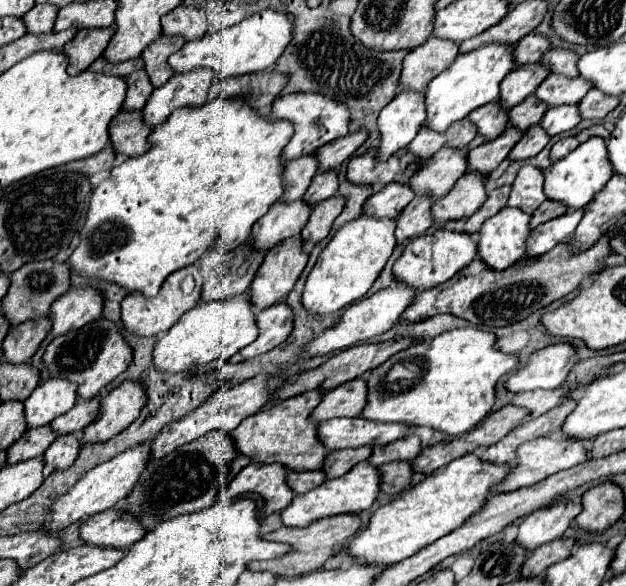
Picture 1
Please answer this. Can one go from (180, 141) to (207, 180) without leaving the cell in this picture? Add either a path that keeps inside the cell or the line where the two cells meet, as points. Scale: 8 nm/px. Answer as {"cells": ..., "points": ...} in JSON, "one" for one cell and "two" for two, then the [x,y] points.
{"cells":"one","points":[[199,157]]}

